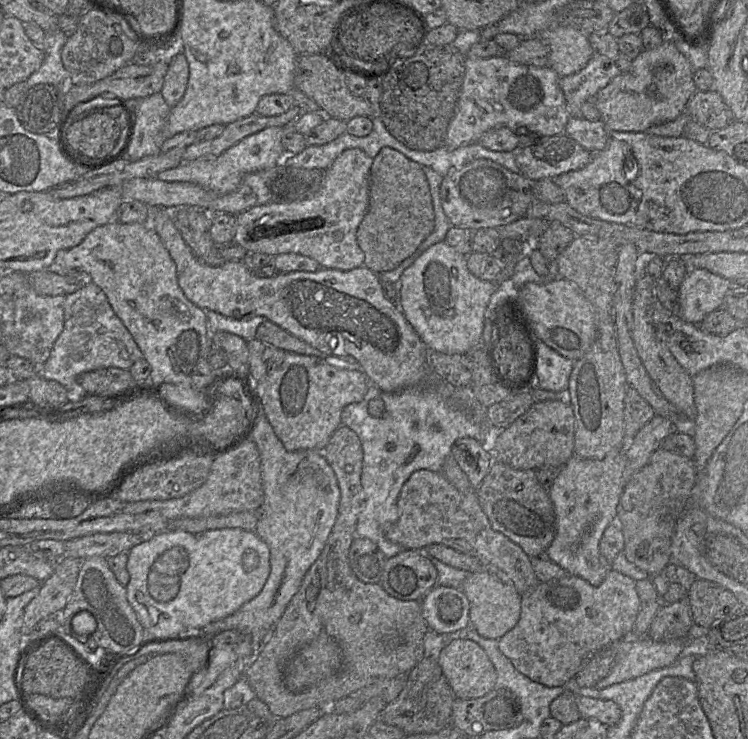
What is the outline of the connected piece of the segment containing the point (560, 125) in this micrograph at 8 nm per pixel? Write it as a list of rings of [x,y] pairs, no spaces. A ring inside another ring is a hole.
[[[506,55],[486,59],[465,57],[463,83],[444,146],[455,150],[475,144],[485,132],[497,126],[506,126],[516,133],[519,148],[536,143],[531,137],[563,134],[570,115],[559,79],[558,74],[548,66],[514,63]]]

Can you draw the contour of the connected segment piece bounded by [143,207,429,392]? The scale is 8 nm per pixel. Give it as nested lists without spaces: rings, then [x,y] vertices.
[[[149,207],[149,217],[143,224],[155,230],[163,242],[176,264],[180,288],[186,298],[197,307],[235,319],[262,316],[328,356],[355,359],[361,365],[370,384],[382,392],[396,392],[414,387],[422,384],[427,378],[427,347],[400,309],[385,297],[378,274],[367,267],[361,266],[349,271],[320,268],[315,272],[294,271],[260,278],[242,261],[226,261],[214,267],[199,261],[176,229],[166,208]]]

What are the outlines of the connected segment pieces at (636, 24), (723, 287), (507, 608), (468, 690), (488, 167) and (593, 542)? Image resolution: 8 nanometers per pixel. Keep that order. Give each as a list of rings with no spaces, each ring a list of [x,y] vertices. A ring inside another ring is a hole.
[[[634,1],[625,10],[616,13],[606,31],[618,39],[625,34],[640,34],[650,25],[649,14],[641,1]]]
[[[693,268],[678,288],[680,311],[683,321],[698,325],[709,313],[722,307],[723,299],[732,284],[708,270]]]
[[[485,571],[469,573],[460,589],[470,604],[470,626],[480,636],[499,640],[517,624],[521,610],[521,595],[514,586],[502,582],[491,572]]]
[[[455,639],[435,658],[456,699],[476,699],[494,689],[495,669],[483,649],[467,639]]]
[[[478,159],[443,177],[440,187],[441,205],[454,227],[470,231],[499,228],[525,217],[528,207],[534,201],[534,182],[491,160]]]
[[[631,441],[625,442],[621,447],[610,451],[601,460],[583,459],[573,455],[560,468],[548,490],[555,511],[555,537],[544,556],[562,567],[567,574],[581,577],[593,586],[599,586],[611,569],[611,563],[599,550],[599,543],[604,530],[617,520],[617,507],[626,485],[623,477],[627,463],[626,452],[630,446]]]

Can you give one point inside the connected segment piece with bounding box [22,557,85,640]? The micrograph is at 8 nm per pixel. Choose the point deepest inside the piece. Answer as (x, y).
(53, 594)

